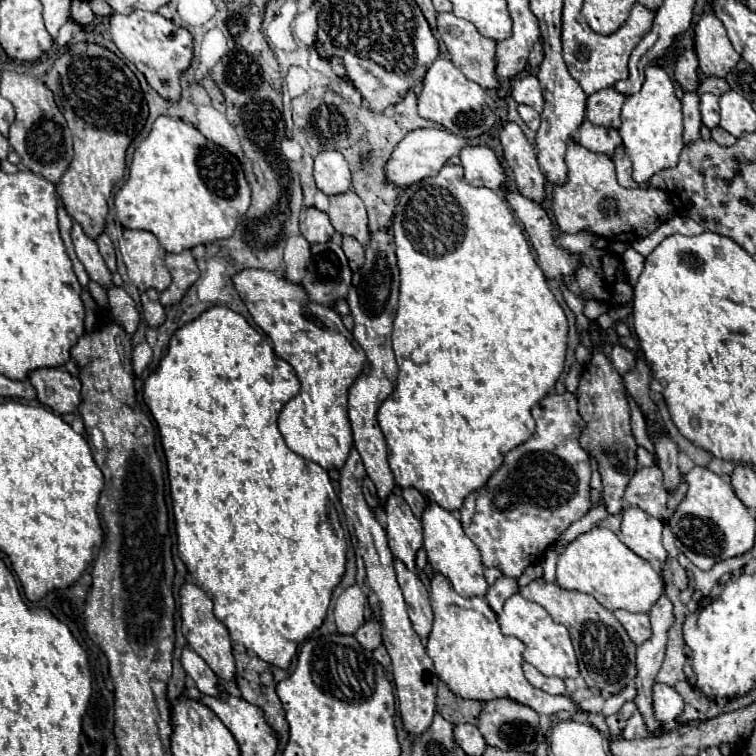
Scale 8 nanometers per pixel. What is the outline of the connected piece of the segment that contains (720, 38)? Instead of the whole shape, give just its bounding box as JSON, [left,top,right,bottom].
[696,13,740,77]

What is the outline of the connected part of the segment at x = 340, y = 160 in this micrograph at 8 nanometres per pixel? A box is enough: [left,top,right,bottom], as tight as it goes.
[314,149,350,195]

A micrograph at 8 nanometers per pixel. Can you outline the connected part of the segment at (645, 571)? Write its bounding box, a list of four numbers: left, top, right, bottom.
[556,527,664,613]

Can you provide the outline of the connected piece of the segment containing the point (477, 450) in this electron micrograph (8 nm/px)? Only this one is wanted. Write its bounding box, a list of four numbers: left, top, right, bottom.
[378,165,568,511]

